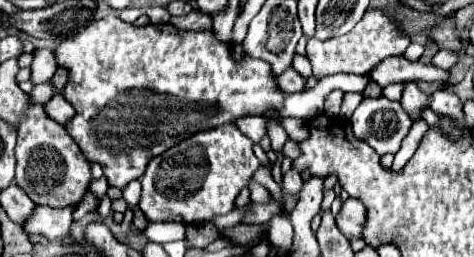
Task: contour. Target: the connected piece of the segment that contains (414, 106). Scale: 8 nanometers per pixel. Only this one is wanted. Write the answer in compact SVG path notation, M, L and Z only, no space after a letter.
M404 81L404 93L400 103L402 107L406 107L406 111L410 111L412 119L420 119L420 109L428 105L428 95L422 93L414 81Z

